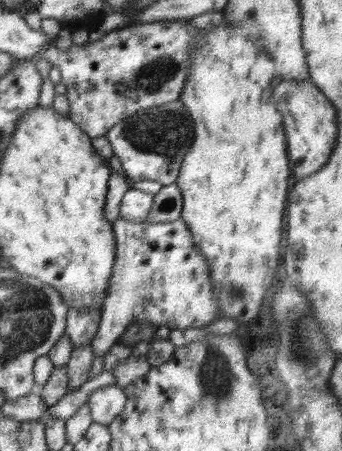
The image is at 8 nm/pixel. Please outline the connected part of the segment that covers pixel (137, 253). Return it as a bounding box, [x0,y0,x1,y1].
[91,216,219,356]

